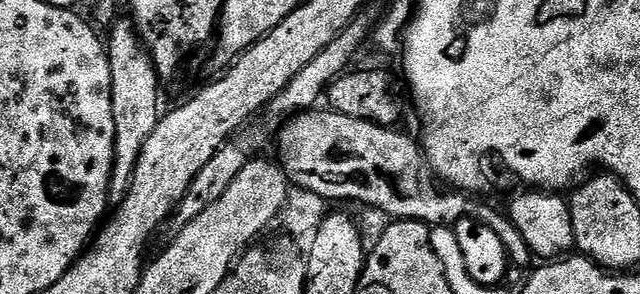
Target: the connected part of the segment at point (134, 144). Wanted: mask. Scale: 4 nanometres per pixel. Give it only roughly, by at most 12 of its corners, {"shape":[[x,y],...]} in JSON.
{"shape":[[129,20],[105,42],[112,71],[111,198],[126,196],[156,131],[154,61]]}

